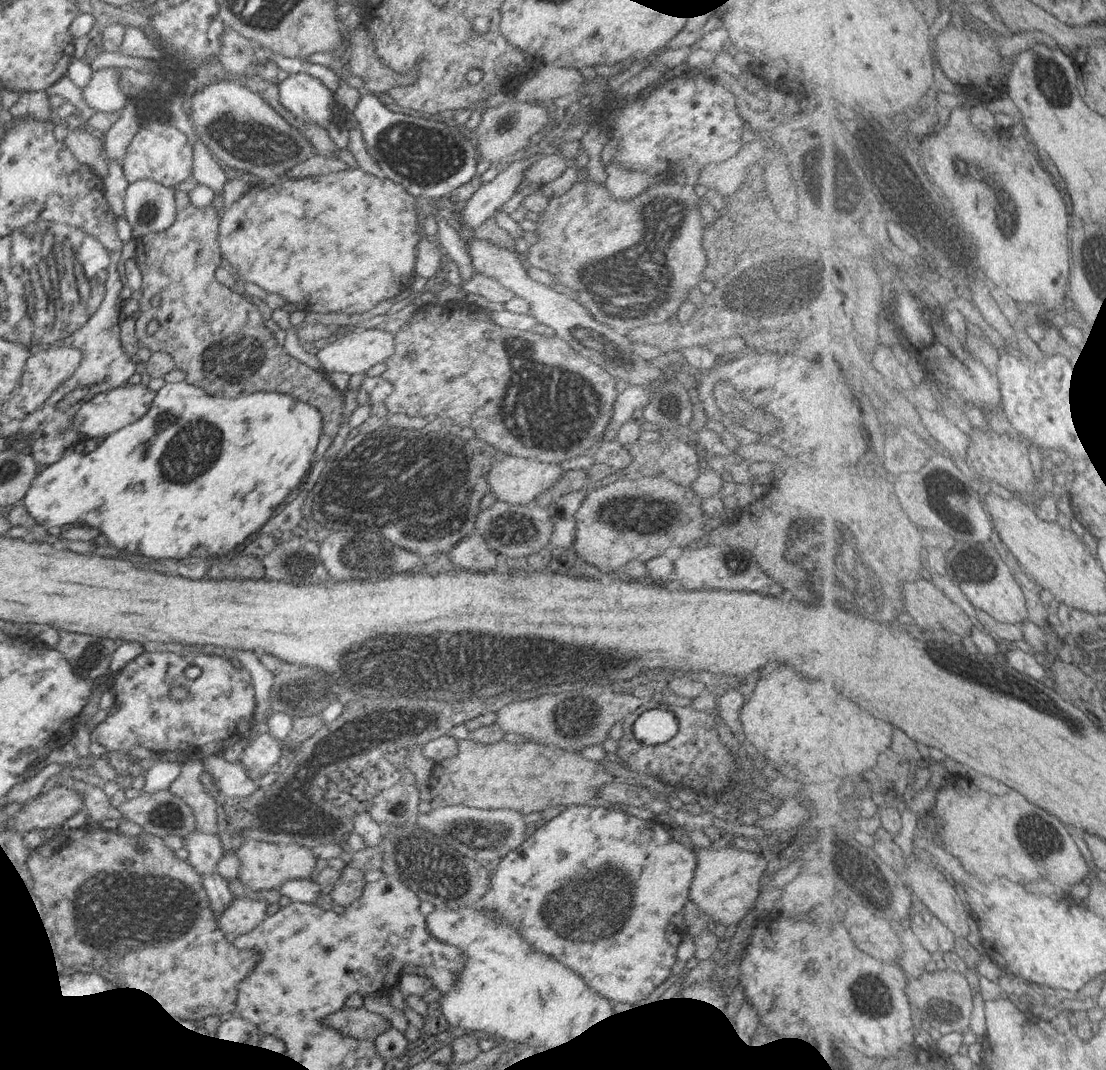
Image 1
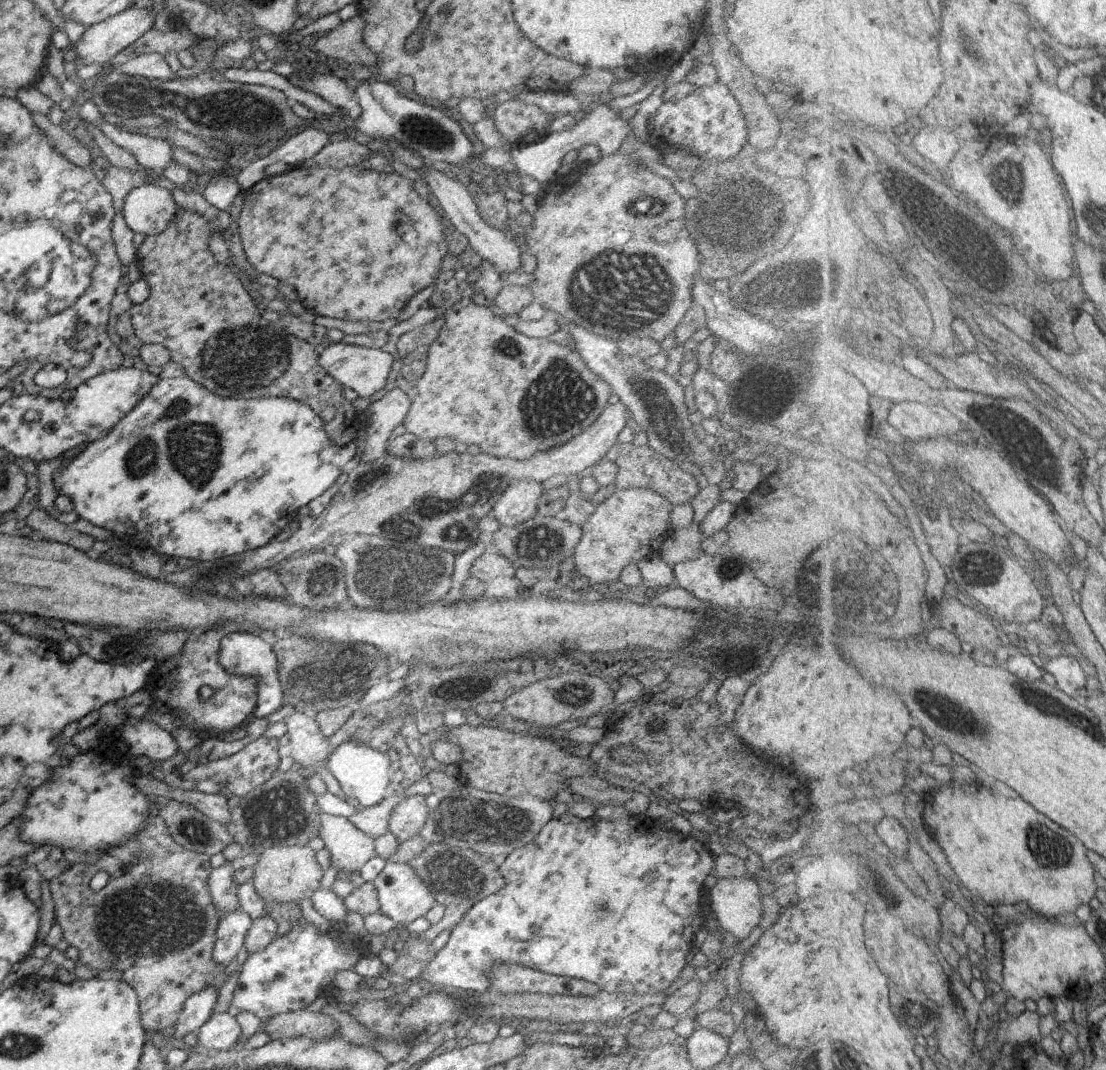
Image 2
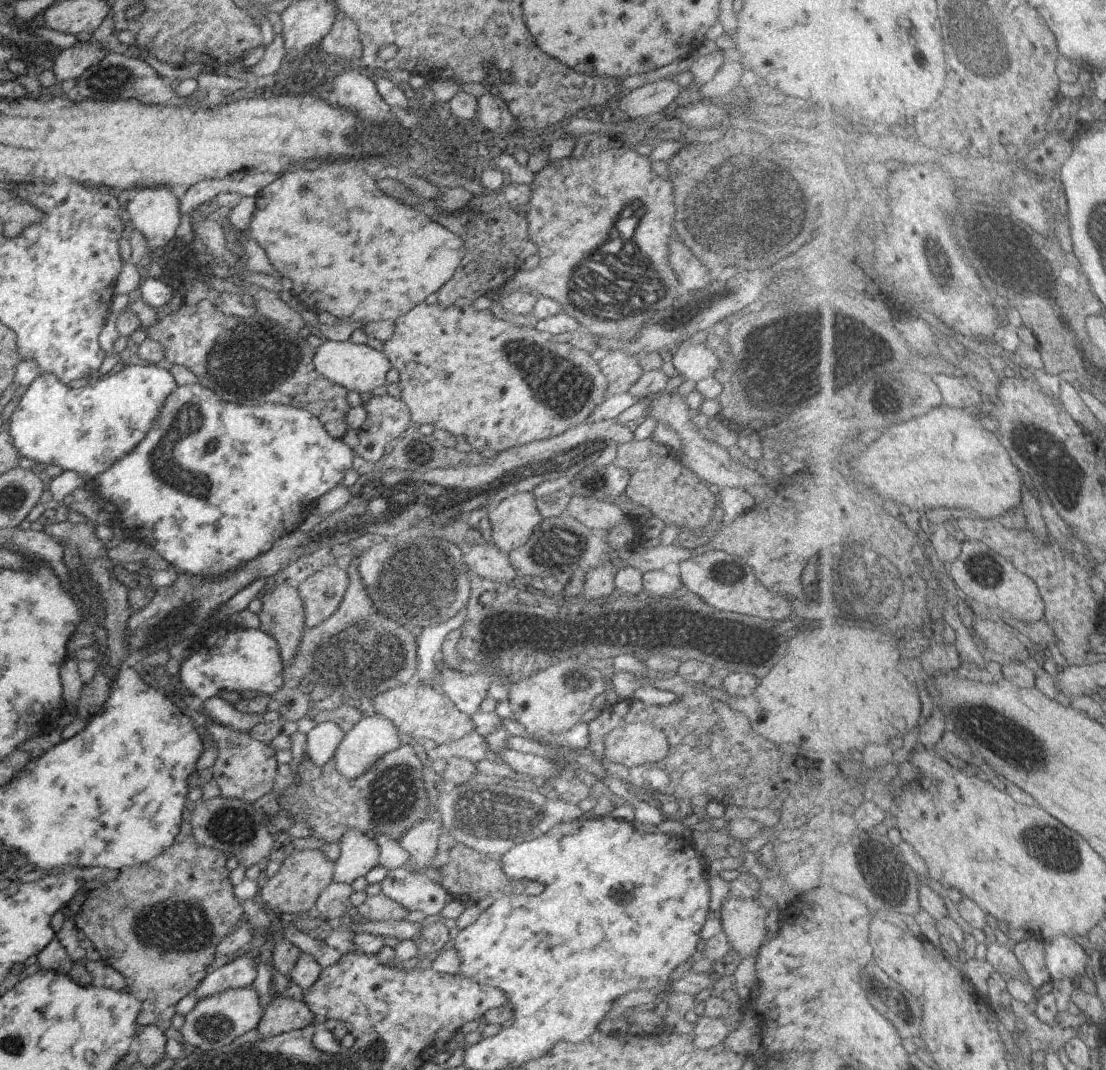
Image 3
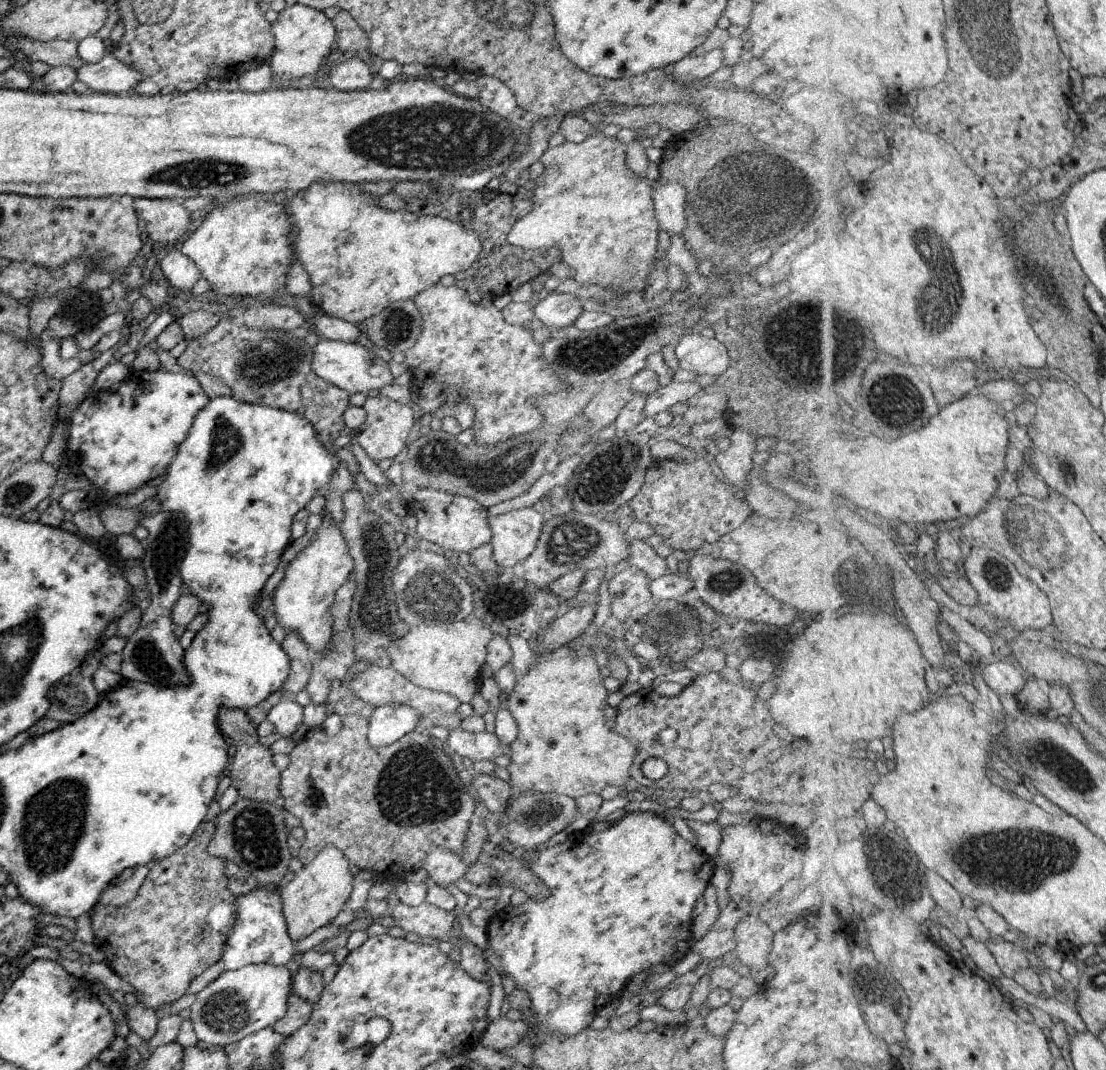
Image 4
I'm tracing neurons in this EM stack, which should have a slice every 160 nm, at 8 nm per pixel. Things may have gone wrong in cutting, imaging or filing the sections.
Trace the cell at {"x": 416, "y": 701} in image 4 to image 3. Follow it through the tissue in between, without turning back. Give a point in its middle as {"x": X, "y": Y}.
{"x": 420, "y": 713}

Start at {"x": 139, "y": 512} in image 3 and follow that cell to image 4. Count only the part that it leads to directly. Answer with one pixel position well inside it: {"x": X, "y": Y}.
{"x": 68, "y": 814}

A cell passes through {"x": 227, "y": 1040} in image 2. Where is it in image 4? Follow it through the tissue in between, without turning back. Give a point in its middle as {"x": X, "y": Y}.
{"x": 243, "y": 1000}

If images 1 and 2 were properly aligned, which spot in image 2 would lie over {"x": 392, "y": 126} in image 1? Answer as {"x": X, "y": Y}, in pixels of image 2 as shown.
{"x": 401, "y": 109}

